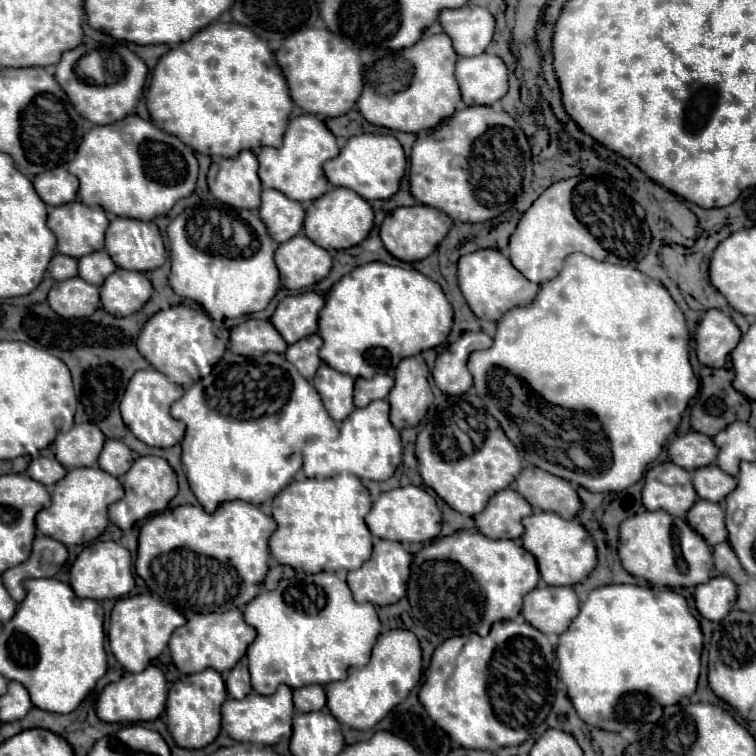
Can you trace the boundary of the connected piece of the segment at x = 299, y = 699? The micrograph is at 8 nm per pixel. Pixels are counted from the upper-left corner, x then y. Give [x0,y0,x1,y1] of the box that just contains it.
[293,685,325,713]

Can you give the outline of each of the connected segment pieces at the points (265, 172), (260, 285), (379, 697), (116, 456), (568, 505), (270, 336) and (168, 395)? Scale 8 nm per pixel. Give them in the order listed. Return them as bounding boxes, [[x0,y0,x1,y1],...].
[[257,115,339,201],[167,211,281,319],[325,629,423,731],[99,439,133,477],[515,465,581,519],[229,319,287,355],[121,369,185,447]]

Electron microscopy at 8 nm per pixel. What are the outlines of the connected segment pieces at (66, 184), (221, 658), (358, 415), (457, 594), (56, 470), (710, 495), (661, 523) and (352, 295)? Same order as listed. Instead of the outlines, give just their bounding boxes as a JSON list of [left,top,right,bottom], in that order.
[[33,167,79,205],[169,609,255,673],[303,399,403,481],[407,531,539,639],[27,457,67,485],[693,465,737,503],[619,511,713,587],[319,261,453,379]]

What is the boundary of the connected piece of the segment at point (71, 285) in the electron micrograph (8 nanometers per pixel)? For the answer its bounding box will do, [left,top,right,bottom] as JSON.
[47,277,101,319]

